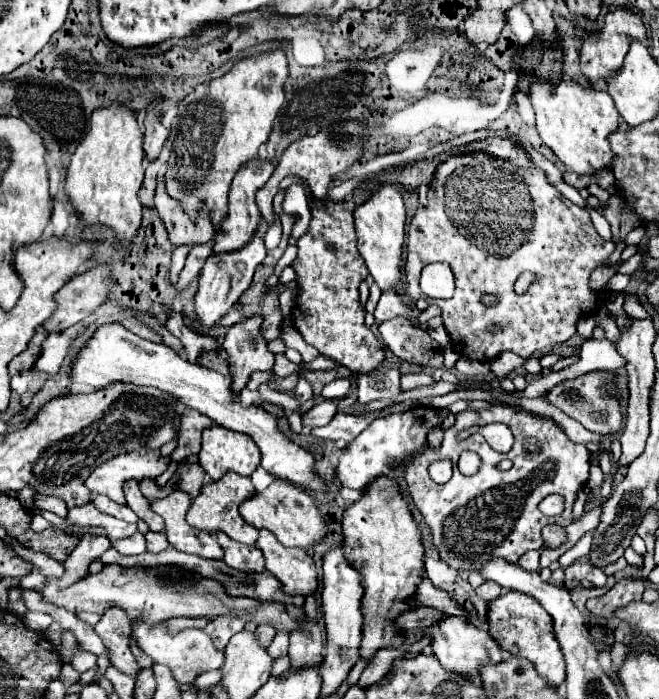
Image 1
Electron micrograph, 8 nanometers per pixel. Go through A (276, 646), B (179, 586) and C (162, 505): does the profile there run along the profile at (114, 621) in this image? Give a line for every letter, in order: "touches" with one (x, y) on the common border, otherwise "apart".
A: apart
B: touches (120, 609)
C: apart

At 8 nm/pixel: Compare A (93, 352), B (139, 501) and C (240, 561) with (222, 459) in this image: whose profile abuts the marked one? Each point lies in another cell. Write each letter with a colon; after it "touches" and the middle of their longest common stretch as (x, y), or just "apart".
A: touches (246, 435)
B: apart
C: apart

